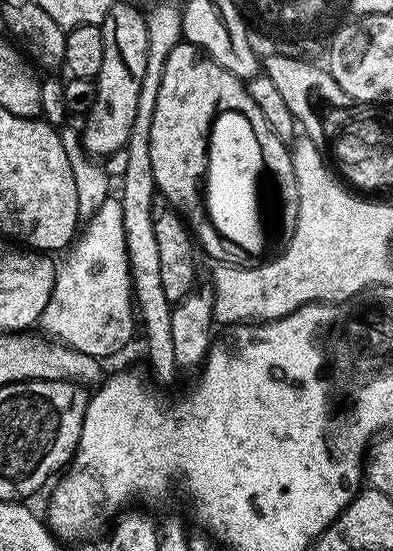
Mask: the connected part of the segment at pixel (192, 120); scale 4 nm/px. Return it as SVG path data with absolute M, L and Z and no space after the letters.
M182 41L171 48L163 68L163 84L159 84L159 100L155 100L155 116L151 120L151 172L155 172L157 193L166 198L172 209L180 212L191 227L196 245L201 246L217 264L230 266L250 265L251 255L237 244L225 239L206 217L203 205L203 179L208 164L209 131L219 111L242 113L257 133L264 173L273 177L277 190L285 203L281 206L281 218L289 228L297 224L297 181L293 171L290 147L271 132L271 124L263 120L259 104L251 100L249 87L242 79L231 76L219 64L200 53L190 42Z

